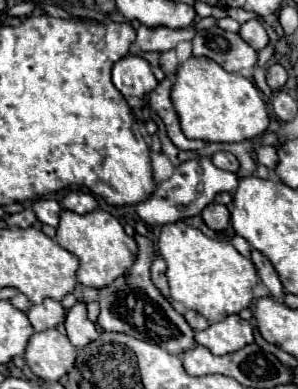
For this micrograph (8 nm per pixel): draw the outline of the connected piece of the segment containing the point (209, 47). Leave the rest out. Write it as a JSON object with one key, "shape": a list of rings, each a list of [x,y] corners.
{"shape":[[[217,25],[201,29],[193,37],[193,57],[209,57],[225,71],[253,69],[257,63],[257,51],[247,45],[239,33],[225,31]]]}

